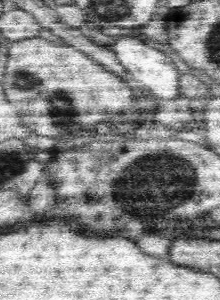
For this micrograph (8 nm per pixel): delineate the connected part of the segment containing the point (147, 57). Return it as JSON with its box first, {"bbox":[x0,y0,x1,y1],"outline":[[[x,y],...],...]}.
{"bbox":[112,33,180,99],"outline":[[[124,33],[118,36],[116,41],[112,43],[112,50],[116,52],[119,62],[130,70],[135,81],[136,87],[144,87],[148,89],[149,93],[156,93],[162,95],[164,99],[174,99],[176,93],[180,95],[179,85],[177,80],[178,71],[176,67],[170,63],[171,59],[166,57],[166,54],[158,49],[154,49],[152,45],[144,43],[139,34]]]}

